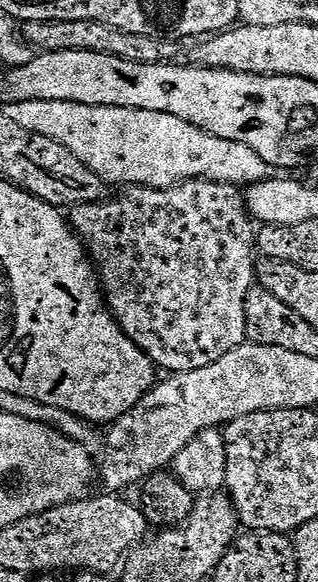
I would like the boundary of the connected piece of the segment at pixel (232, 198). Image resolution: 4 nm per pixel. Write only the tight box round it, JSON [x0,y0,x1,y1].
[67,179,257,375]

